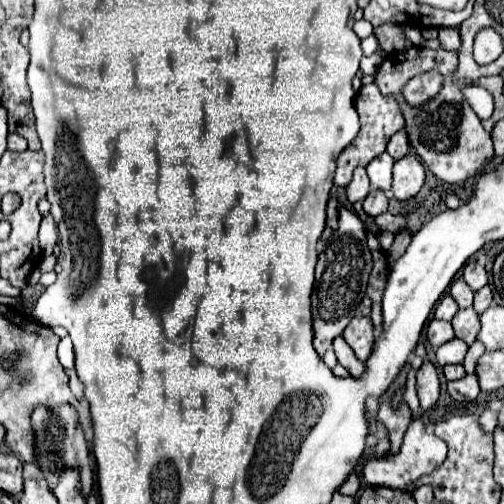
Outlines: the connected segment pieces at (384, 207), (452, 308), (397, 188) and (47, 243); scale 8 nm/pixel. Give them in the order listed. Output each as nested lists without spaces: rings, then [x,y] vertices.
[[[372,189],[368,193],[368,197],[364,199],[364,211],[368,215],[372,215],[372,217],[388,211],[388,197],[386,197],[386,193],[380,191],[380,189]]]
[[[444,295],[444,297],[440,299],[436,311],[434,311],[434,317],[436,317],[436,319],[444,319],[444,321],[452,321],[452,317],[456,315],[456,311],[458,311],[456,301],[454,301],[450,295]]]
[[[406,155],[394,163],[392,193],[398,201],[408,201],[416,197],[422,185],[424,185],[424,165],[414,155]]]
[[[44,217],[42,225],[40,225],[40,247],[44,251],[44,255],[52,255],[52,249],[56,245],[58,233],[56,233],[56,225],[52,221],[52,217]]]

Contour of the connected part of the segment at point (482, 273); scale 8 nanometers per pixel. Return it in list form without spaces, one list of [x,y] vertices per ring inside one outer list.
[[[468,261],[462,269],[462,279],[470,285],[472,291],[478,291],[482,289],[486,283],[488,283],[488,275],[486,275],[486,269],[482,265],[478,265],[476,261]]]

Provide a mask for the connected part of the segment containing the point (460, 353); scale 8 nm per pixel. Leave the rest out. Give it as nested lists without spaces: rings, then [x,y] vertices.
[[[450,339],[448,343],[440,345],[436,349],[436,359],[440,365],[450,365],[450,363],[462,363],[464,355],[468,351],[468,345],[462,339]]]

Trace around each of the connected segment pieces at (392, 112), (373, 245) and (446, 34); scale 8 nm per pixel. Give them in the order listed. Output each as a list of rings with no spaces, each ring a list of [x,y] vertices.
[[[374,83],[364,85],[358,91],[356,111],[360,115],[360,133],[338,157],[338,167],[336,167],[336,173],[334,173],[334,183],[338,187],[346,187],[352,179],[352,171],[356,167],[366,167],[372,159],[376,159],[380,153],[384,153],[388,139],[394,133],[404,129],[404,117],[402,117],[402,111],[400,111],[396,99],[392,95],[382,95],[380,89]]]
[[[368,231],[368,249],[372,253],[374,259],[374,269],[370,273],[368,279],[368,287],[366,287],[366,295],[372,299],[372,323],[374,329],[382,327],[382,291],[384,291],[384,281],[388,277],[388,263],[386,263],[386,255],[380,251],[378,247],[378,239],[374,233]]]
[[[440,29],[440,45],[442,49],[450,49],[450,51],[456,51],[460,45],[462,45],[462,39],[460,39],[460,33],[456,29]]]

